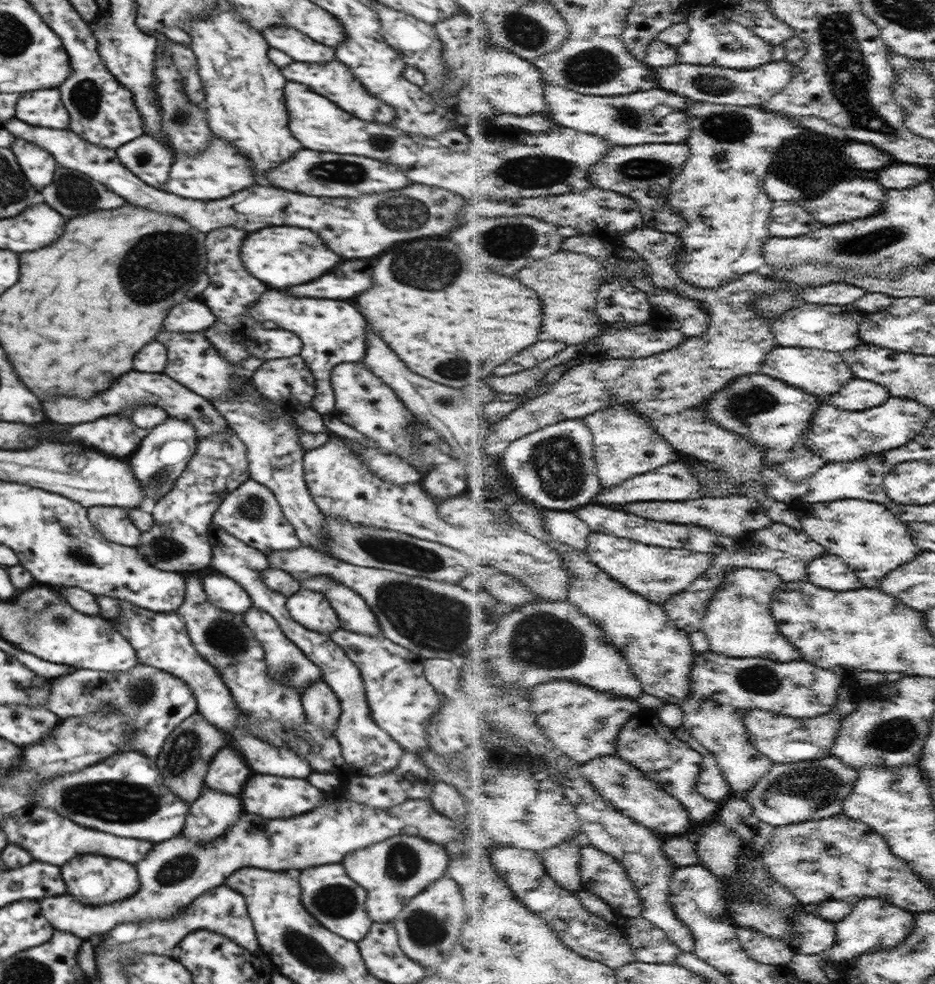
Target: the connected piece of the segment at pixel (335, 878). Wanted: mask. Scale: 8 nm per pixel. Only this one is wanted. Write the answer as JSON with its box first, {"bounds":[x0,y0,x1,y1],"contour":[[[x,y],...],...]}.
{"bounds":[295,862,373,943],"contour":[[[341,862],[308,867],[299,870],[295,875],[302,889],[302,906],[320,924],[323,924],[324,928],[355,943],[366,936],[373,923],[365,908],[367,892],[348,876]]]}

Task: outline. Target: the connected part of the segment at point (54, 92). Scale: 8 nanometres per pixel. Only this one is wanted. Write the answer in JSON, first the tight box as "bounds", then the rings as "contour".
{"bounds":[15,88,70,130],"contour":[[[58,88],[21,93],[15,104],[15,114],[18,120],[42,128],[66,130],[70,123],[69,112],[60,100]]]}

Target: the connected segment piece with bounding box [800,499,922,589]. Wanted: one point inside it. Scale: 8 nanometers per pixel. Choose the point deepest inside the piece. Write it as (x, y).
(870, 537)

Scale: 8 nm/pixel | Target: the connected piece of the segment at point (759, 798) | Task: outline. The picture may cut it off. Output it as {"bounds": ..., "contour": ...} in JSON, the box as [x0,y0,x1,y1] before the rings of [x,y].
{"bounds":[747,754,861,827],"contour":[[[835,754],[822,760],[775,763],[773,766],[773,771],[749,792],[747,798],[754,805],[758,818],[775,827],[829,819],[845,813],[846,800],[853,795],[861,776],[853,765],[846,764]]]}

